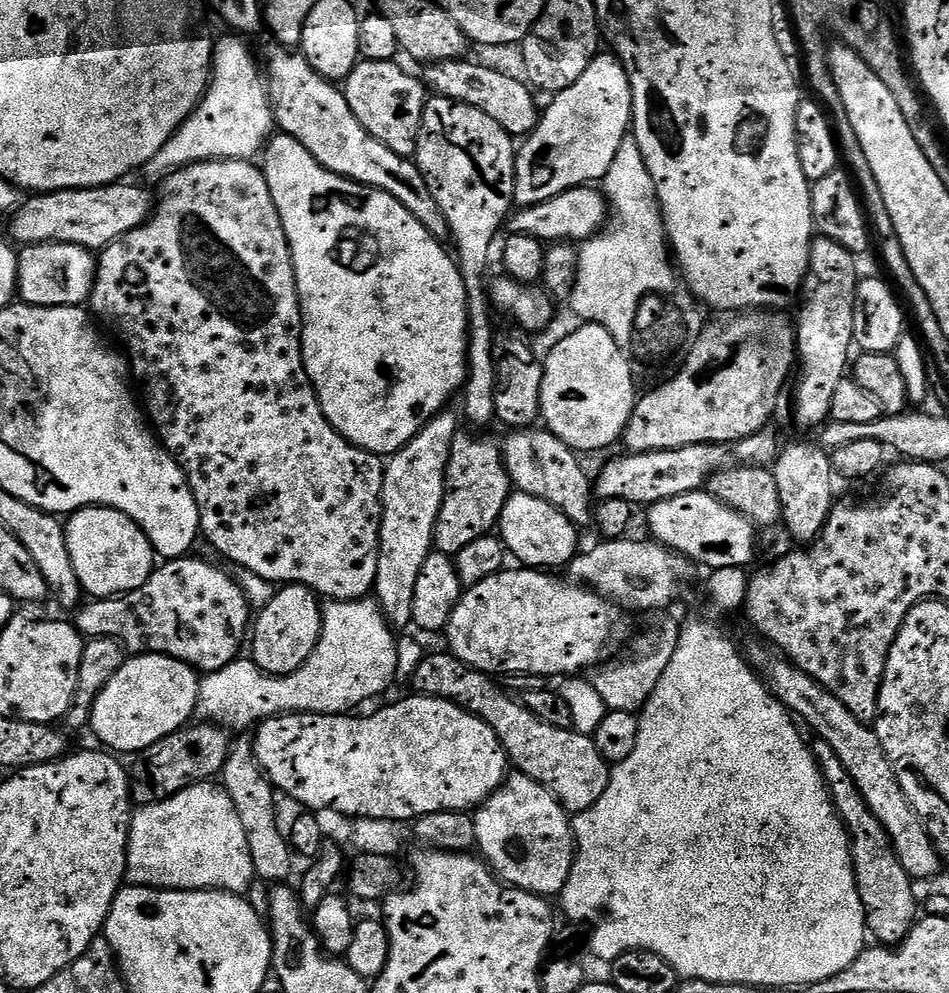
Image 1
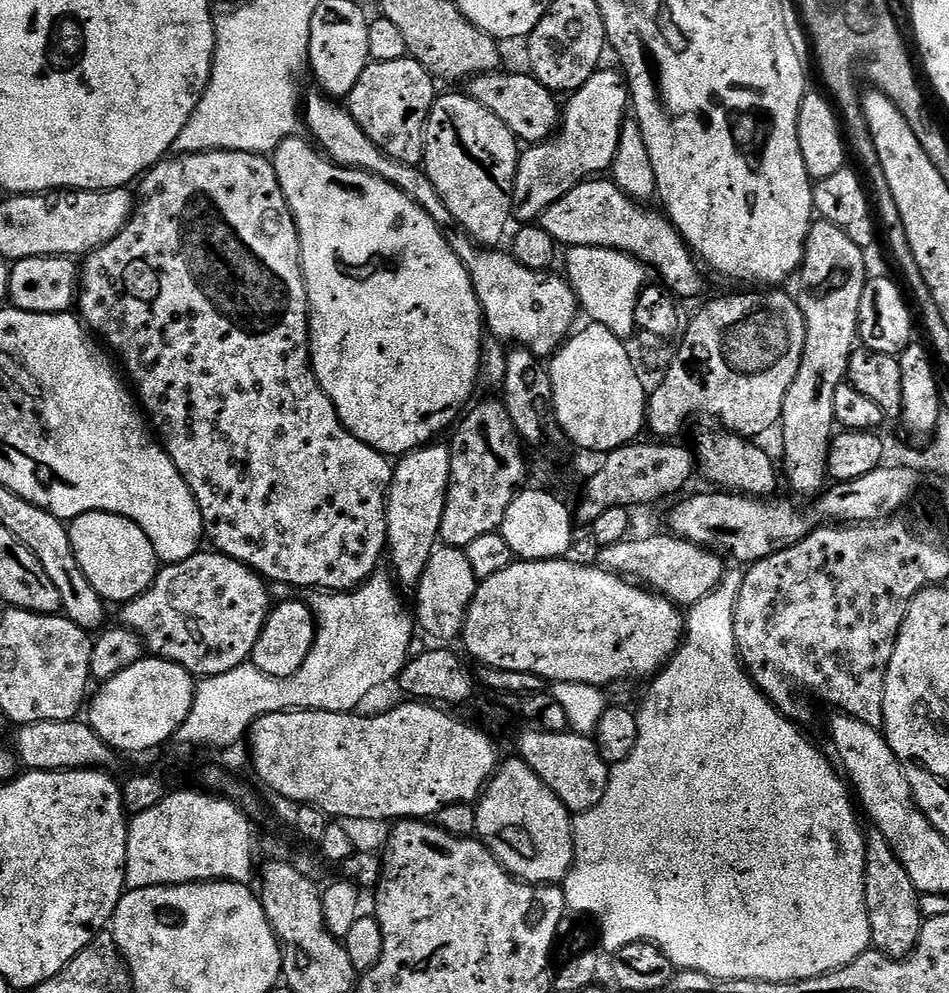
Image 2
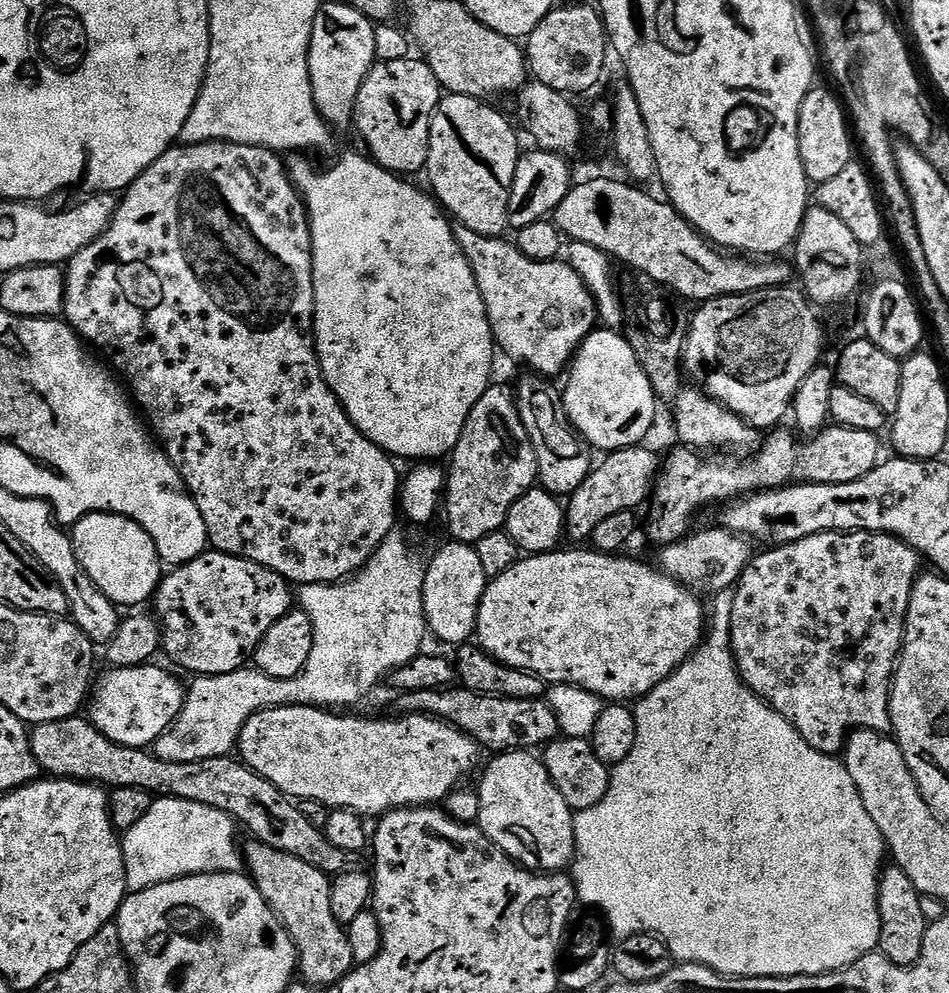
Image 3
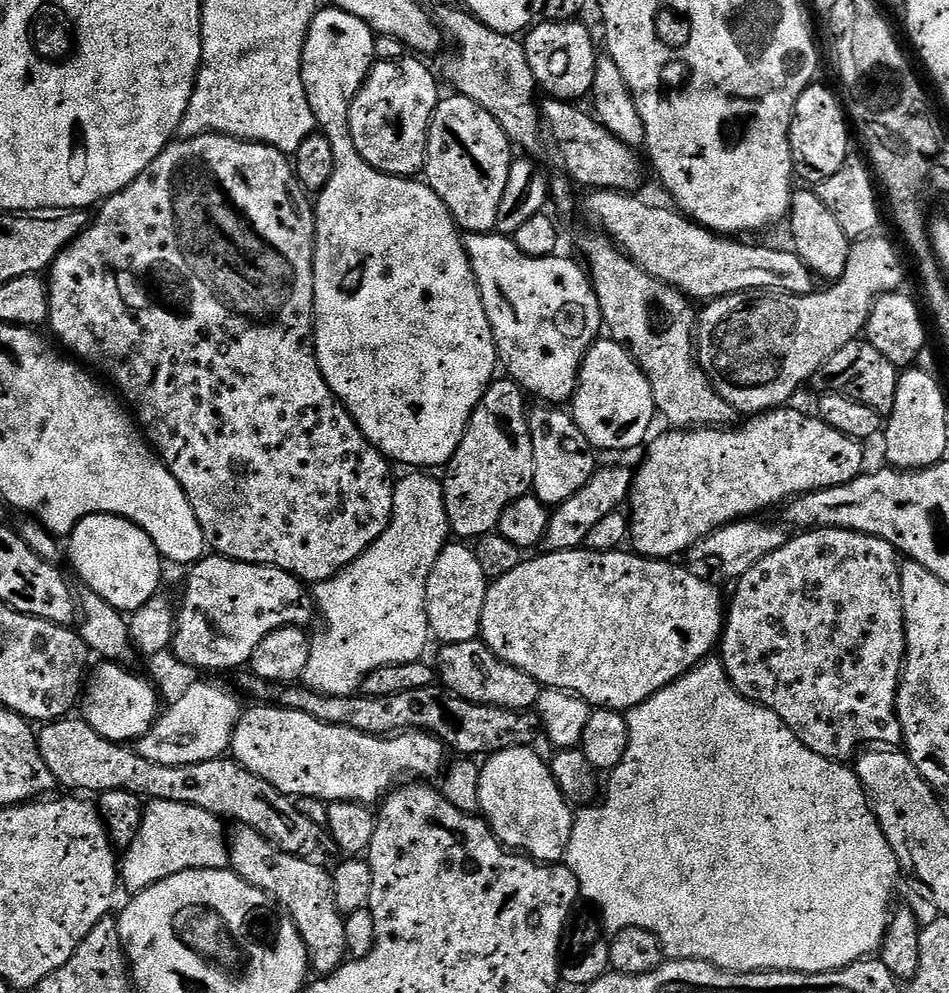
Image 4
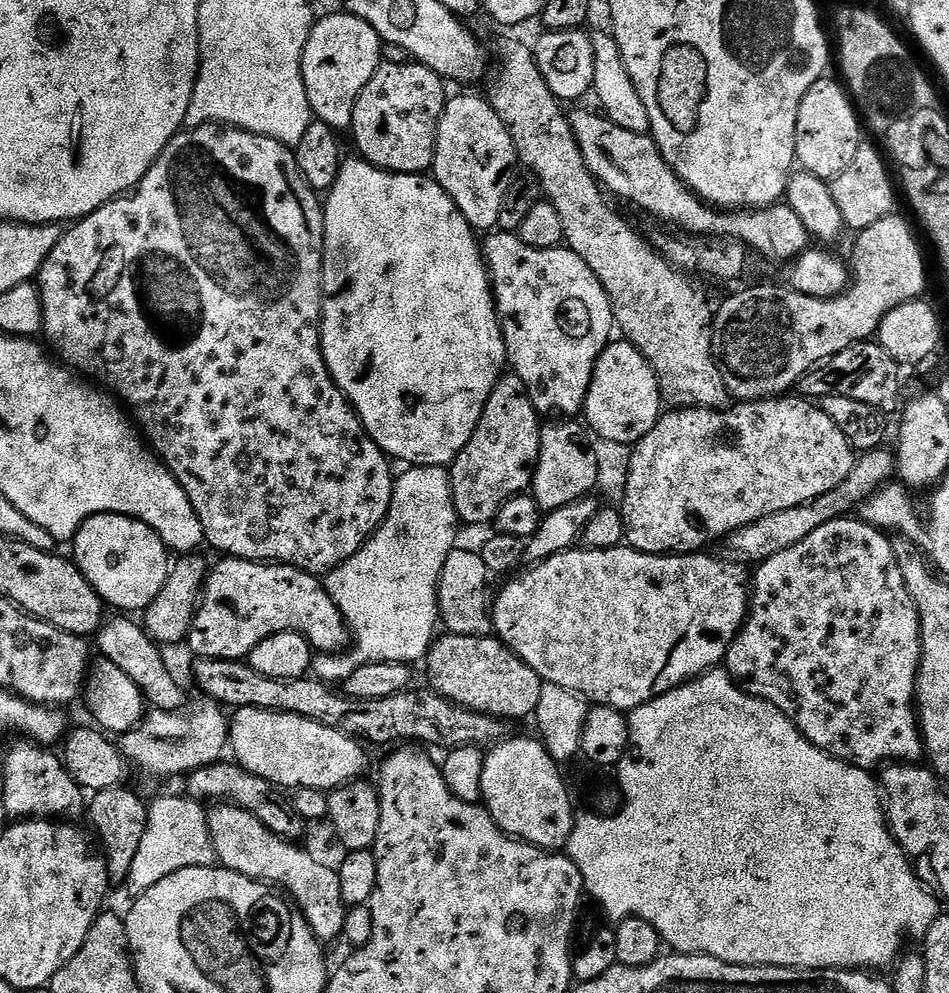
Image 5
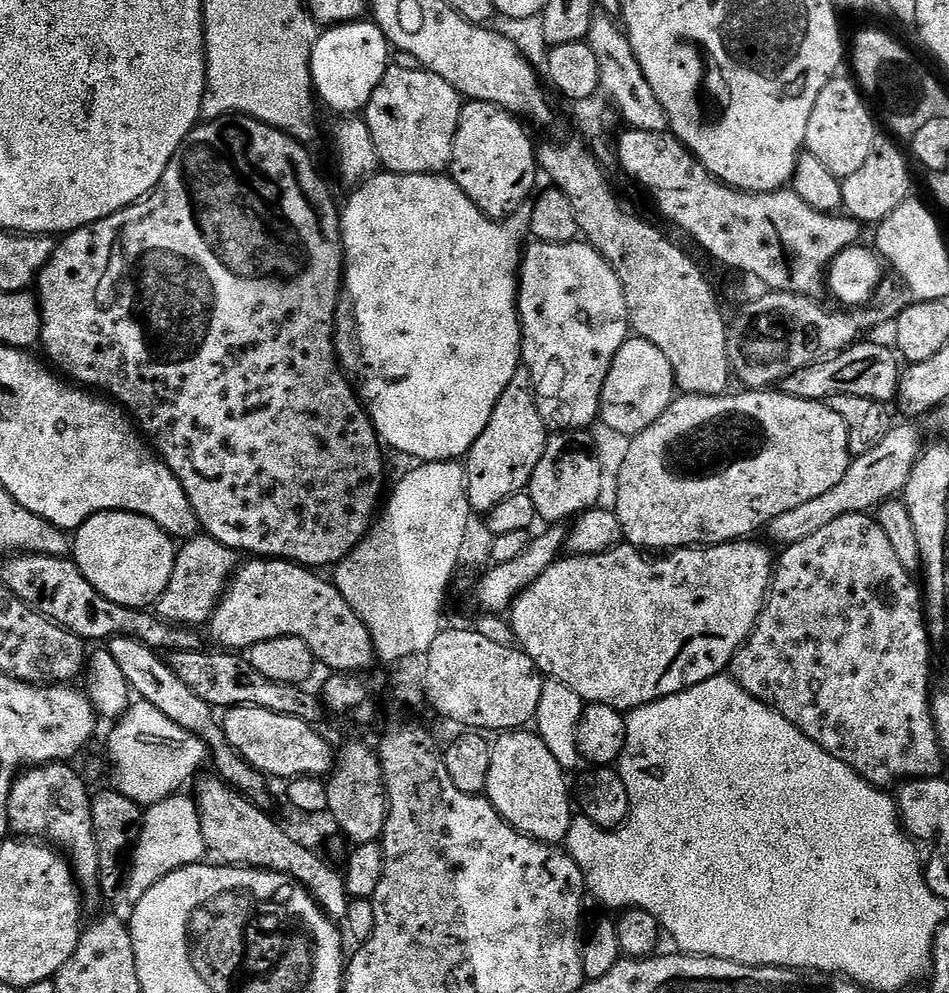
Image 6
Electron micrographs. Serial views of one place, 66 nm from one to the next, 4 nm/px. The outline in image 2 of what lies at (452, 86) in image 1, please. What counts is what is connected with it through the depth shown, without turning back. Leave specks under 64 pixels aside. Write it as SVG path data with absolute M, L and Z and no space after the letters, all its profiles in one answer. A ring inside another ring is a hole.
M497 70L471 77L466 84L466 95L474 102L486 106L486 110L490 110L494 118L502 118L502 122L515 134L517 141L531 146L551 139L561 126L562 108L560 104L556 105L557 97L527 71L504 71Z

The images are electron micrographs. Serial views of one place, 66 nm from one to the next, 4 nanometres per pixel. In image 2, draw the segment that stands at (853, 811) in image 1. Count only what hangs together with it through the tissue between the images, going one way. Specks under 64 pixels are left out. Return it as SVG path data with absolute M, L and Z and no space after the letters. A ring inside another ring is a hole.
M872 830L866 836L866 862L864 863L864 897L871 922L871 945L877 952L892 960L903 960L911 956L920 940L924 921L922 896L916 891L910 874L898 862L890 842L882 834Z

